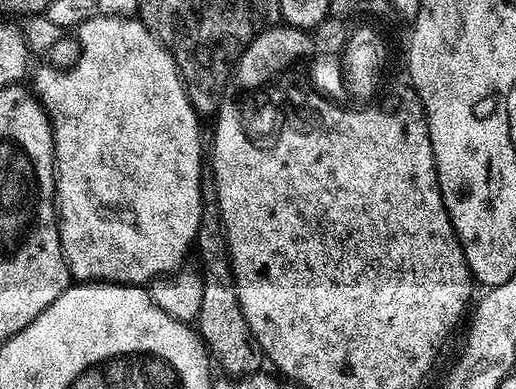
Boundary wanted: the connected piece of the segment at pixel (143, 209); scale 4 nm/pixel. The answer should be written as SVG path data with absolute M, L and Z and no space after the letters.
M97 16L92 20L85 20L79 24L76 29L78 35L78 44L82 47L82 53L78 56L74 68L70 68L67 72L57 72L54 68L42 68L34 76L33 87L36 89L36 95L42 102L47 116L50 118L50 124L54 128L54 190L56 193L56 211L58 213L58 233L60 234L60 242L62 243L62 253L66 259L66 265L70 271L71 277L78 282L105 282L107 284L136 284L139 286L149 285L150 281L155 280L157 276L164 276L174 271L183 263L182 260L186 256L186 251L191 251L192 245L195 243L198 235L198 227L200 226L200 214L202 213L202 191L200 190L200 174L204 157L202 157L202 136L198 133L198 123L200 117L194 108L188 102L186 97L186 88L182 85L182 79L178 76L178 67L174 64L174 59L170 57L170 52L164 45L158 41L146 27L142 25L142 21L137 18L127 18L125 16Z

